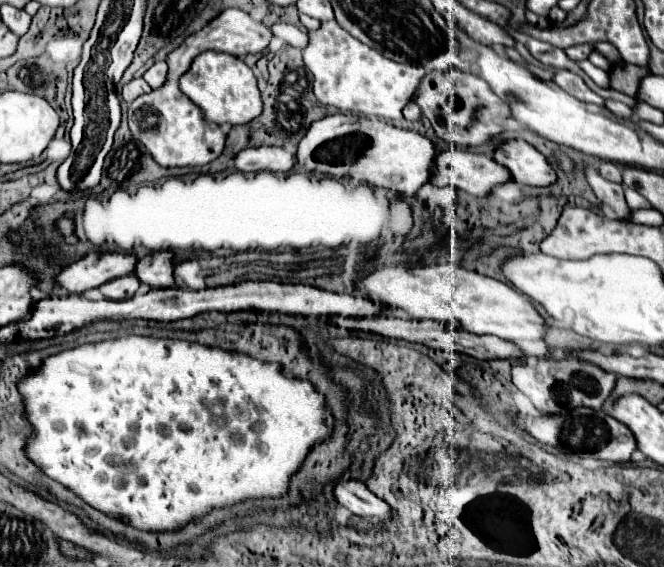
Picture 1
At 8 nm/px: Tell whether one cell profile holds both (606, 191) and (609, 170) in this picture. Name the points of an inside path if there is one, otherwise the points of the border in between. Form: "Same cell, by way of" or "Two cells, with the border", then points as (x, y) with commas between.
Two cells, with the border (596, 165), (597, 173), (602, 178), (605, 178), (606, 180), (615, 183), (623, 183)

